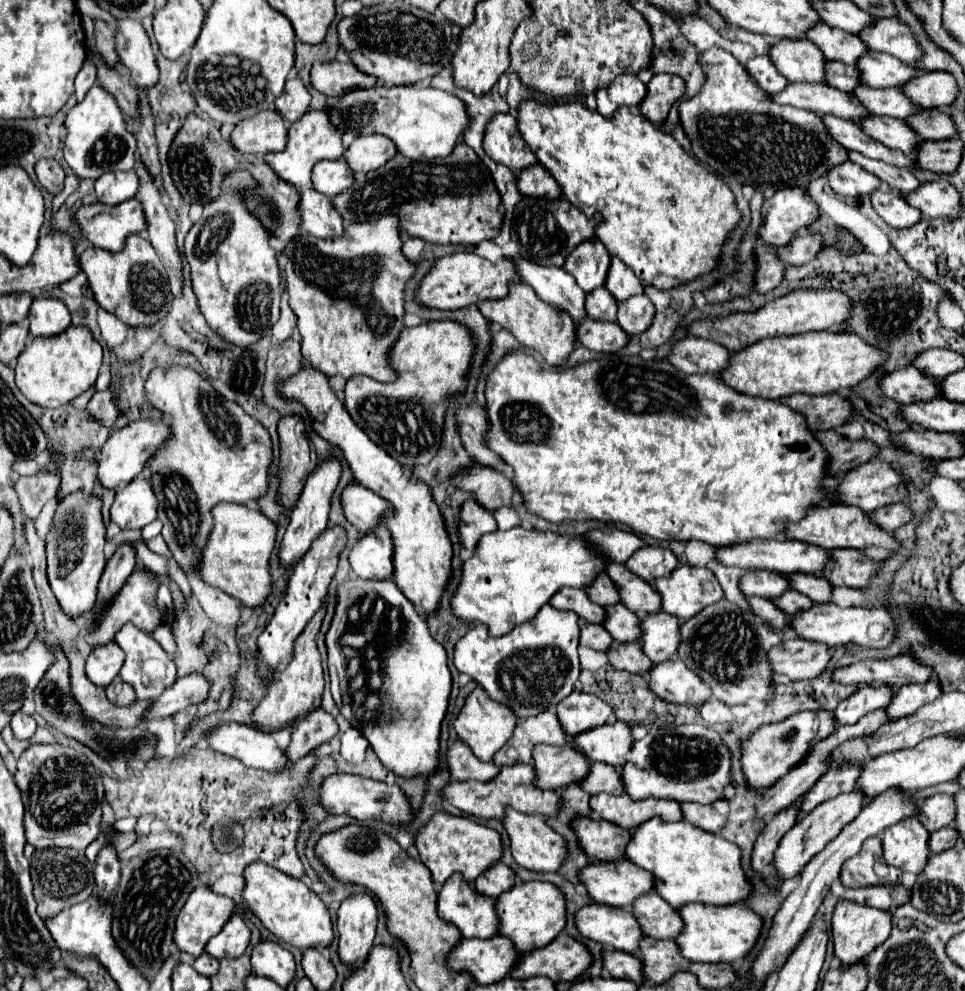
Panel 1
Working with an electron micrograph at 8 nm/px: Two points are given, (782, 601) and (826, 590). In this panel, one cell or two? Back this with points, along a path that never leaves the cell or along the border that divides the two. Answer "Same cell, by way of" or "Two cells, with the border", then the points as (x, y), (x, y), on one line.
Two cells, with the border (791, 589), (809, 596), (814, 603)

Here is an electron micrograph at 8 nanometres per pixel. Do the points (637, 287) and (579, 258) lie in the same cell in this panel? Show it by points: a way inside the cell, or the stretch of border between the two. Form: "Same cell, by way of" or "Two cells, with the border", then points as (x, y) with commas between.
Two cells, with the border (604, 287), (606, 281), (608, 280), (609, 266), (611, 265), (612, 257)

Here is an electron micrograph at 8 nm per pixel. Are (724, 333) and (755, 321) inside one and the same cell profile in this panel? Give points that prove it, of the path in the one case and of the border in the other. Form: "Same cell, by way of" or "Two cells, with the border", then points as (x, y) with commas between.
Same cell, by way of (737, 322)

